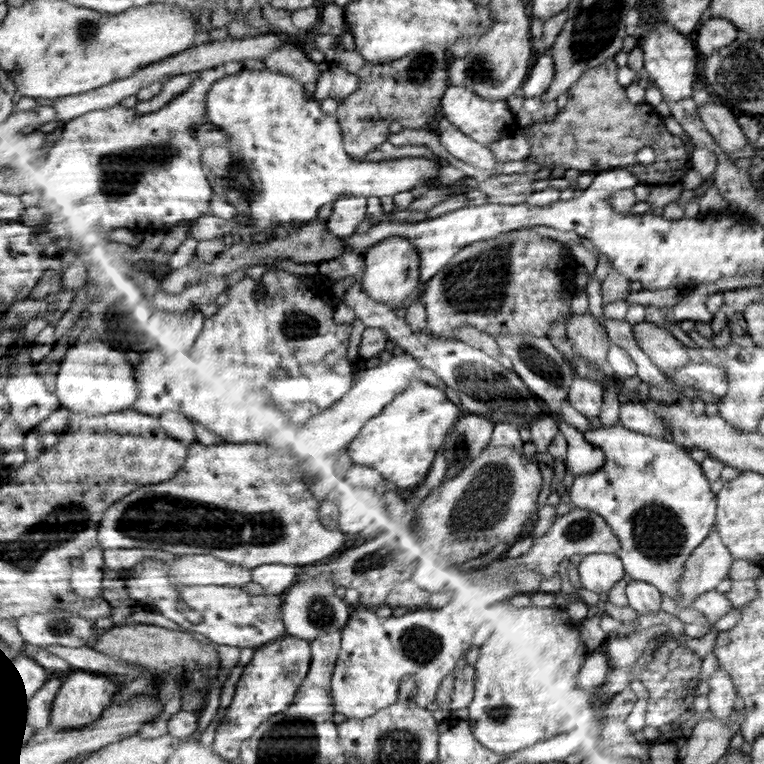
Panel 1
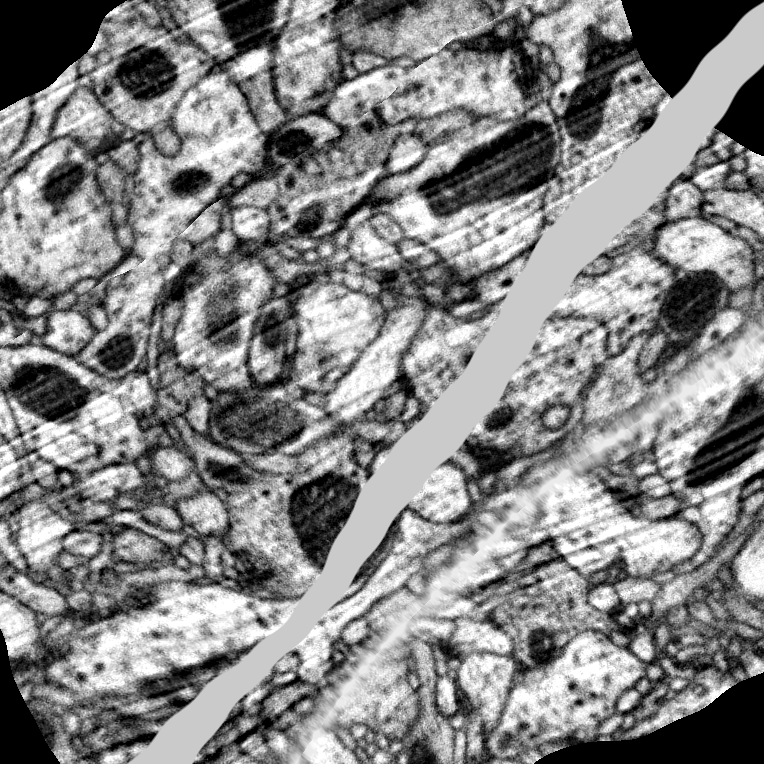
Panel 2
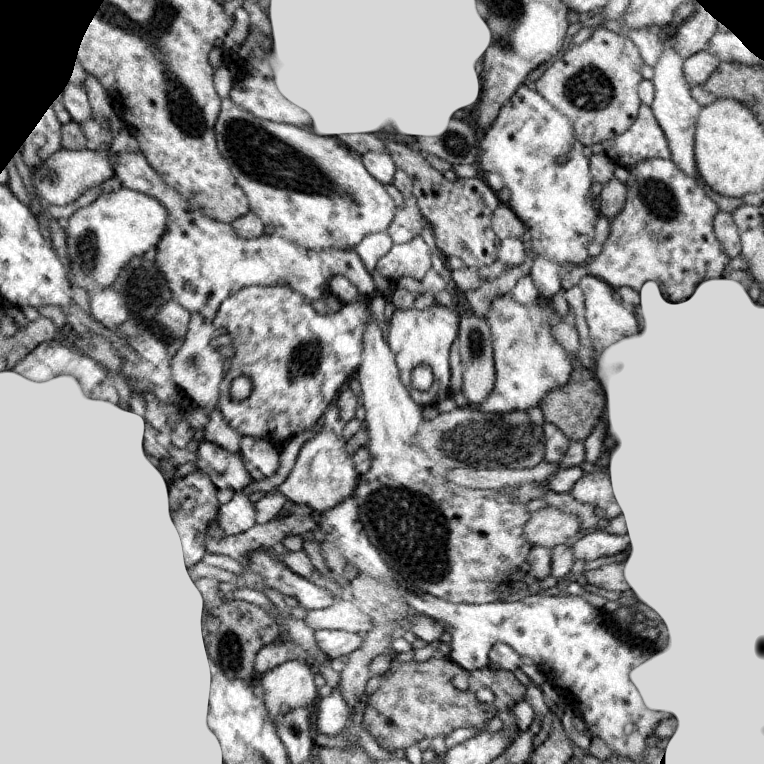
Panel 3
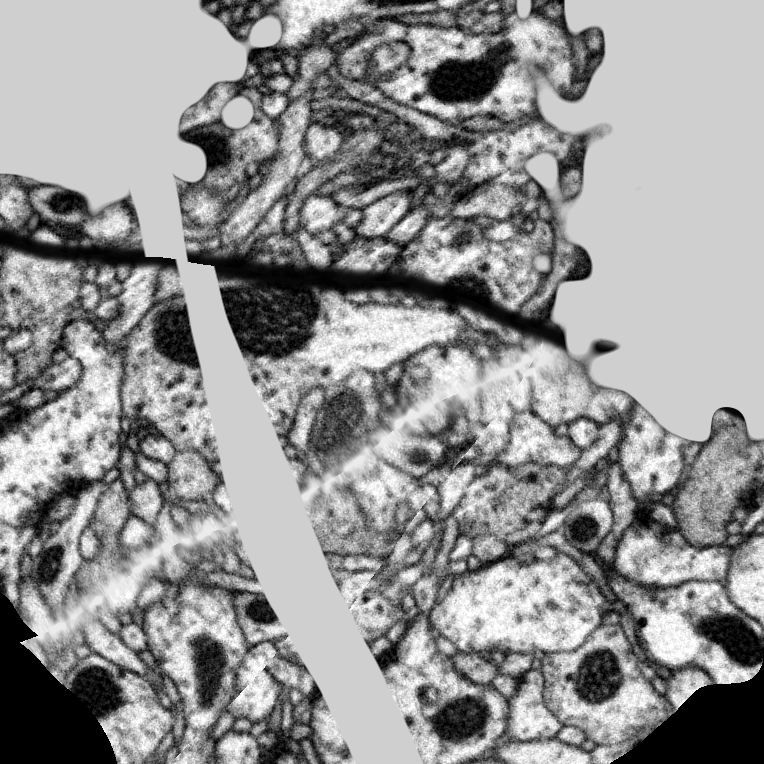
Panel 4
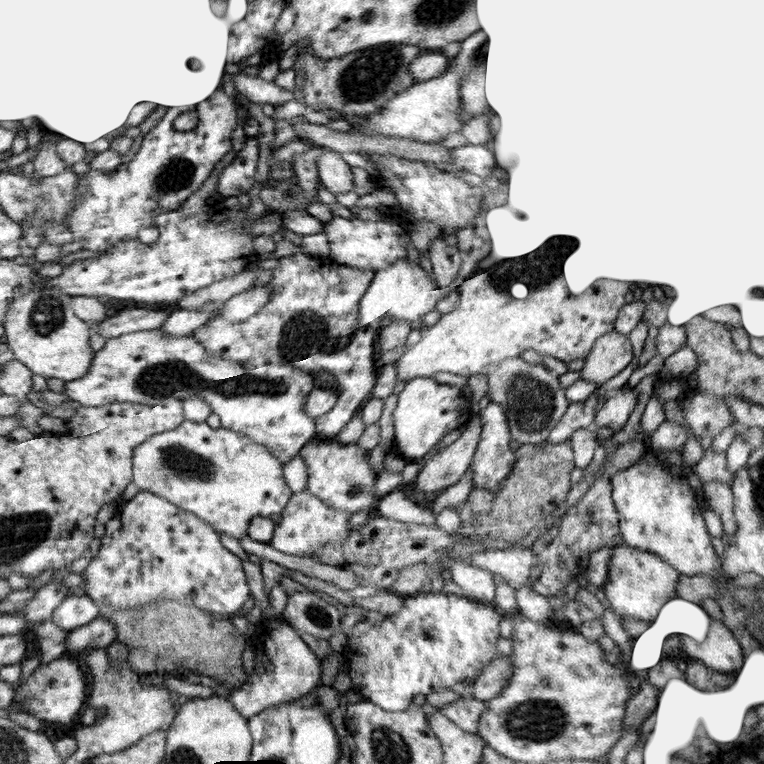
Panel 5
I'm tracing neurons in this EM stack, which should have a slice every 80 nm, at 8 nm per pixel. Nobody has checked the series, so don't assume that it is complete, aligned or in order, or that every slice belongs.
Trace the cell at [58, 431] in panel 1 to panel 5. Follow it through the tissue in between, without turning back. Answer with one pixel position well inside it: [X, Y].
[145, 368]

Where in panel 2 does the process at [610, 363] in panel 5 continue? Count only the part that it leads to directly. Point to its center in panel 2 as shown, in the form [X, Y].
[203, 515]

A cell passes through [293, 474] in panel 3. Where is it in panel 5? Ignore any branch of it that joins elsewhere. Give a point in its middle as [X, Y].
[393, 295]

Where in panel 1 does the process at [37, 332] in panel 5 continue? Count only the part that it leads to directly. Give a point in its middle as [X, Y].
[92, 377]

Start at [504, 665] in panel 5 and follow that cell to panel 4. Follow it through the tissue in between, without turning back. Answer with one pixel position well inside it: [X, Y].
[474, 668]

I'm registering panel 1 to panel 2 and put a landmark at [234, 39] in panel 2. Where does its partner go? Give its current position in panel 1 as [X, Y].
[314, 732]

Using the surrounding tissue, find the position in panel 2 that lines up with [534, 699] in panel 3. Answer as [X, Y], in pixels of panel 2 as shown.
[250, 712]

